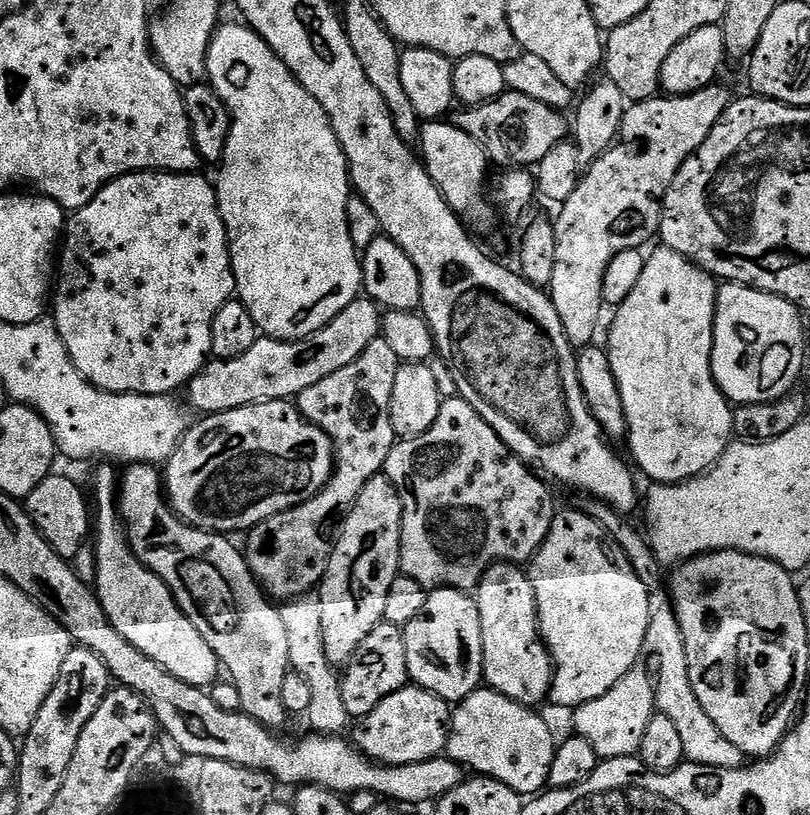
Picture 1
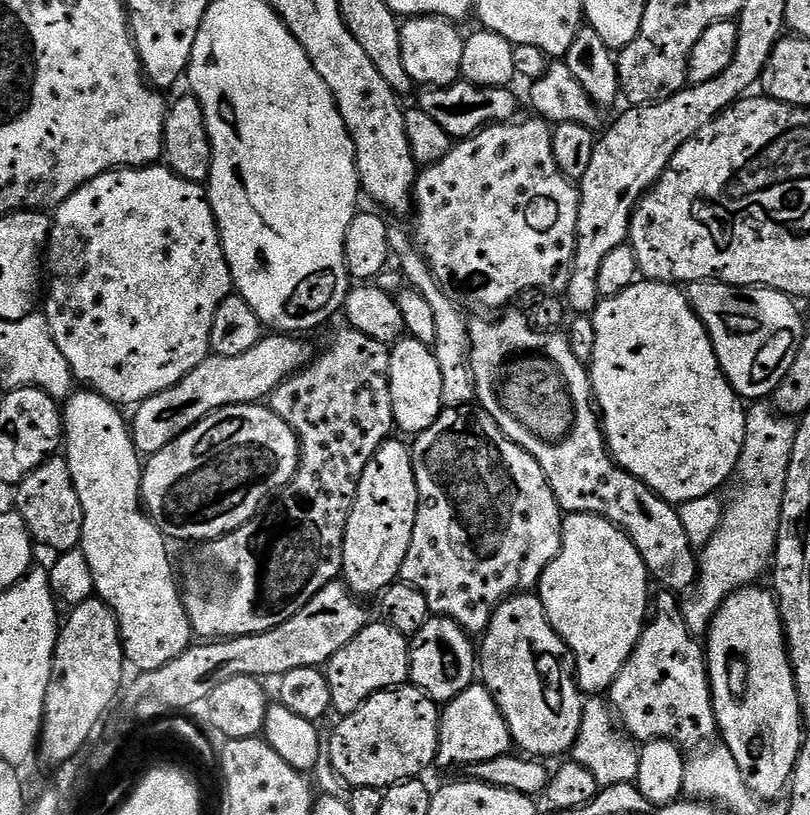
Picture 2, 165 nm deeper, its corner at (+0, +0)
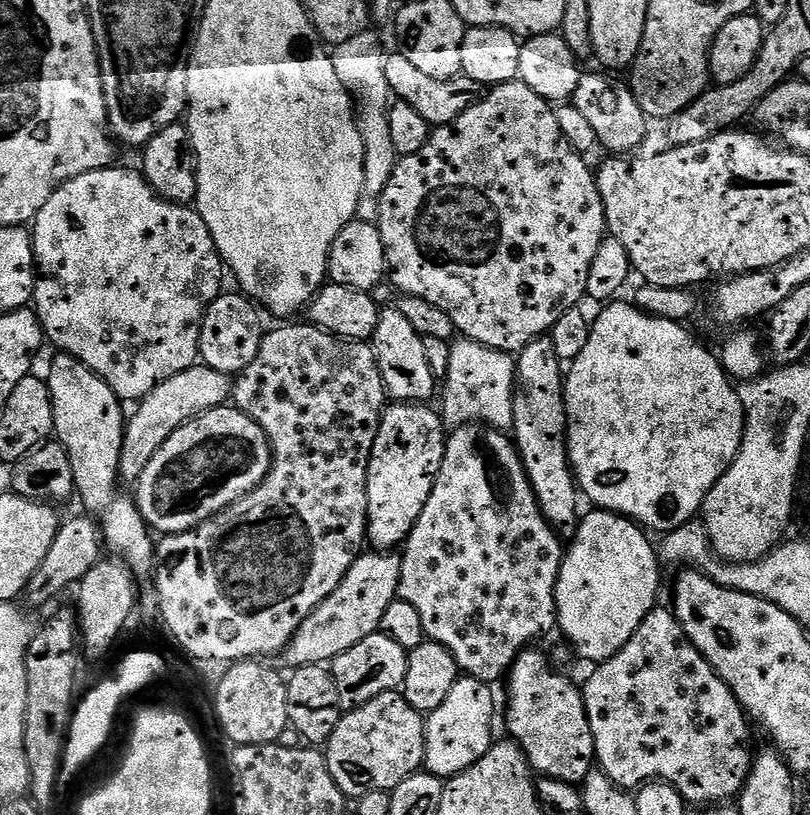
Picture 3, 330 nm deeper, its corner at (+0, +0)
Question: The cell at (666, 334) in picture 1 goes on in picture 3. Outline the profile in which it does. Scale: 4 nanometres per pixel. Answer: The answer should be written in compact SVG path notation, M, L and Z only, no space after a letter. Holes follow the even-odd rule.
M608 302L603 305L604 308L592 320L592 333L590 334L590 342L586 342L586 350L582 350L582 354L578 354L578 358L571 361L570 367L566 372L564 382L564 405L566 406L566 414L568 415L568 460L572 463L572 471L576 474L577 485L585 497L588 496L593 500L597 509L606 512L615 512L617 516L626 516L629 520L643 526L645 529L660 532L659 534L667 534L672 532L678 526L687 524L689 520L697 519L698 513L703 509L704 500L710 494L710 490L714 490L714 486L718 482L718 478L722 478L722 474L726 474L726 470L730 470L730 466L734 462L734 458L738 458L738 450L744 441L744 407L740 401L740 394L737 385L733 383L727 372L724 371L724 365L721 357L716 356L708 348L703 348L690 333L684 329L685 325L678 320L667 320L661 316L652 316L649 312L644 312L641 308L636 307L635 303L620 304L621 302Z

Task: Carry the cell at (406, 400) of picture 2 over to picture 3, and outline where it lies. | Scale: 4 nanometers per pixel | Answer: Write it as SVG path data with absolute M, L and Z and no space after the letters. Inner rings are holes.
M388 306L380 313L380 321L374 330L372 352L382 374L385 393L396 402L428 402L438 392L438 381L430 370L430 361L426 358L424 337L414 330L409 319L395 306Z

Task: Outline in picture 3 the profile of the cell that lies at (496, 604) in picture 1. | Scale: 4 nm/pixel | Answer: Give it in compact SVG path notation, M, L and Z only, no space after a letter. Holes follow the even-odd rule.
M536 646L525 648L520 657L512 663L506 677L507 684L508 732L512 735L509 737L524 751L528 763L541 777L560 779L562 782L580 786L597 763L594 734L590 734L583 691L577 685L575 688L562 673L556 672L555 666L548 661L547 654L539 652Z

